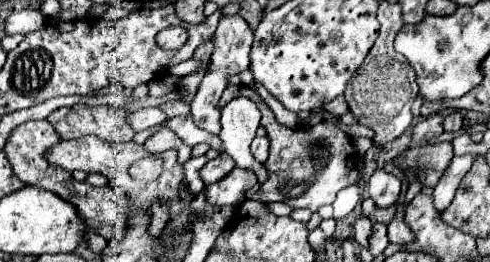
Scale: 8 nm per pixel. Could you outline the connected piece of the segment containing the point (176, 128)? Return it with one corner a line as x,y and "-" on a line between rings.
190,115
168,119
164,125
166,125
168,129
172,129
172,131
174,131
186,145
208,143
212,149
216,149
218,153
222,153
222,141
220,141
220,137
218,137
218,135
210,135
210,133
202,131
200,127
196,127

